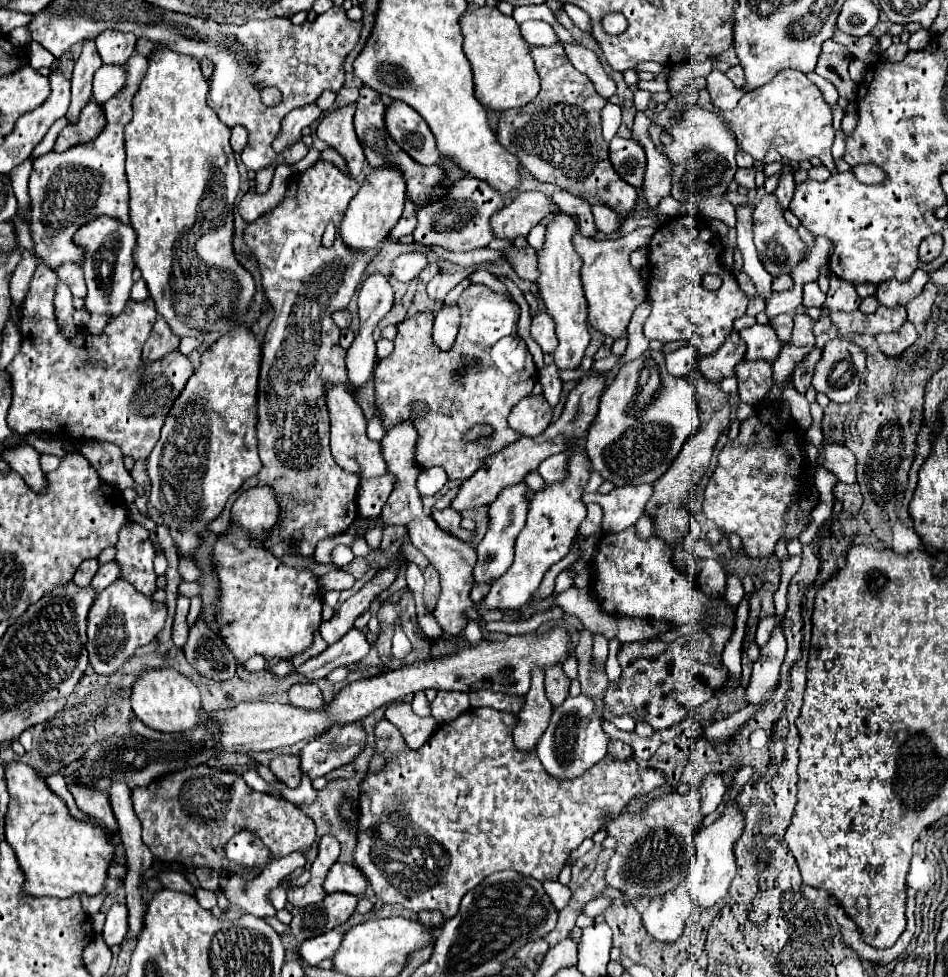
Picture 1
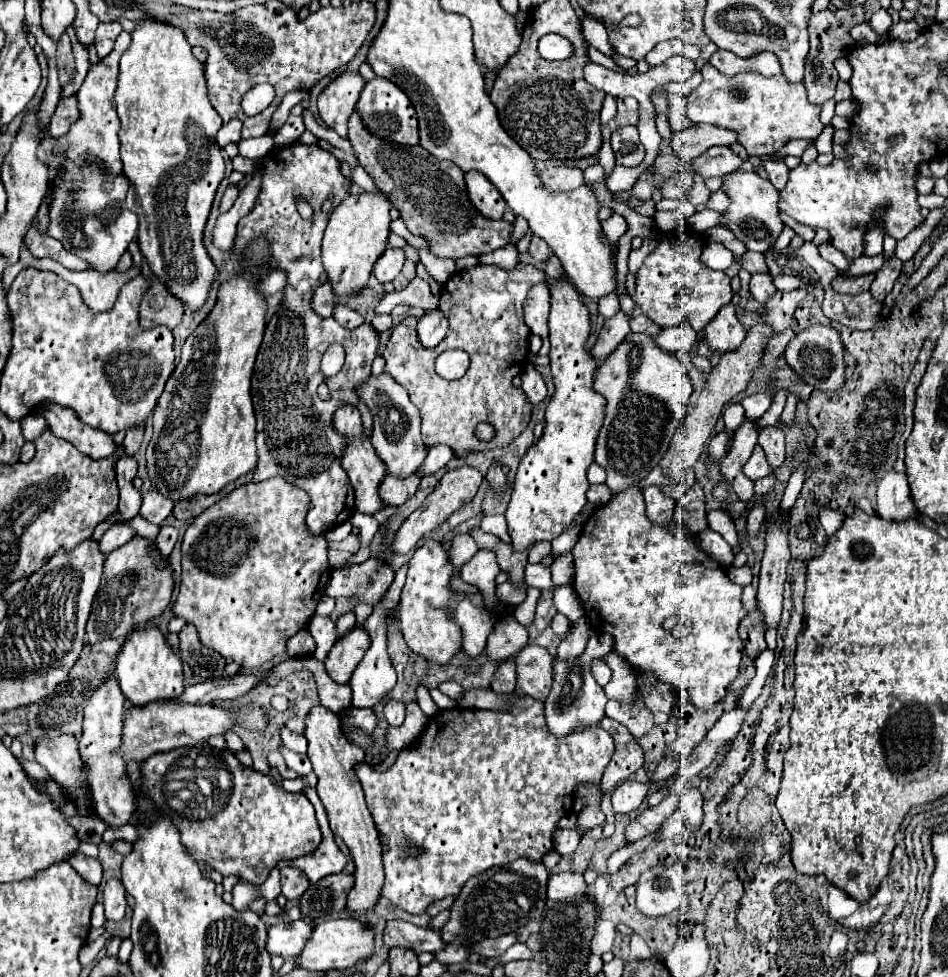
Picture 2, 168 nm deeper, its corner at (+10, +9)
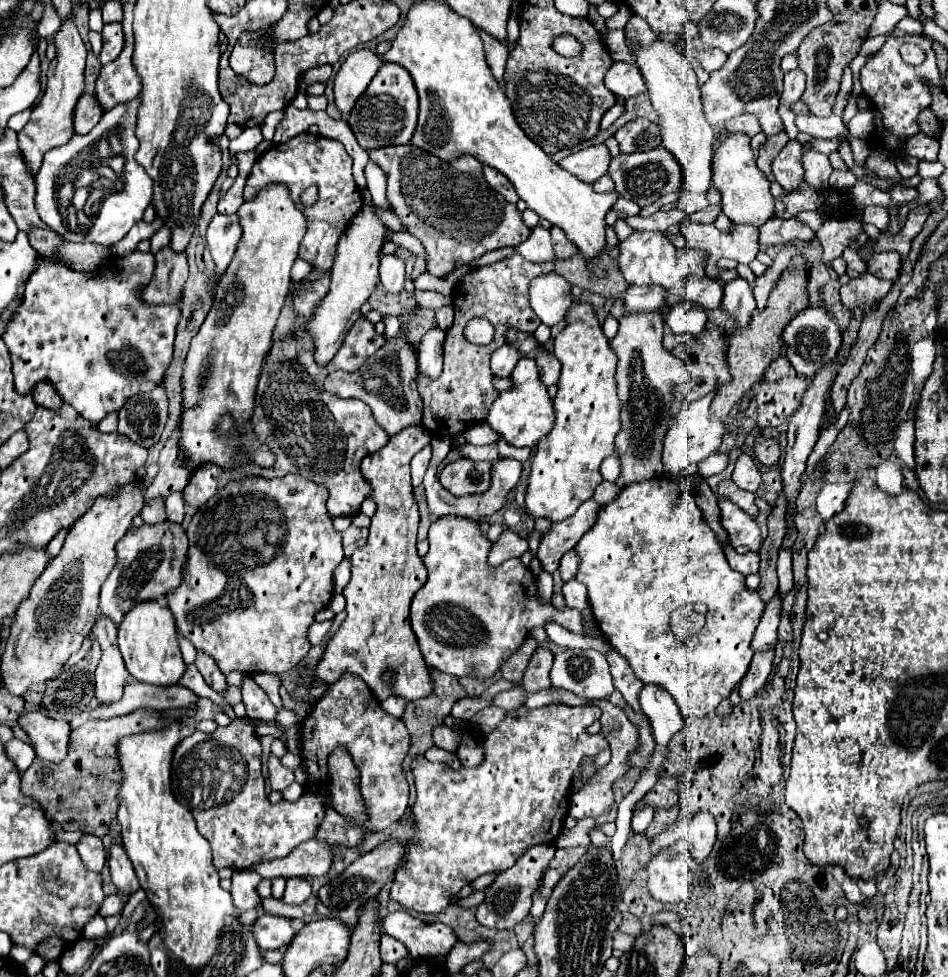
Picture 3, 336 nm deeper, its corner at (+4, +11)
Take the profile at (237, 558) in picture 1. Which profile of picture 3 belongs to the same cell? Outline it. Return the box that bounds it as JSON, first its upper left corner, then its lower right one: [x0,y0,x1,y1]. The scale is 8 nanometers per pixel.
[166,474,344,674]

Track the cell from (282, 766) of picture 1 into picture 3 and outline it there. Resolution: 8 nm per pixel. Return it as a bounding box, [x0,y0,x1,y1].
[268,756,294,792]

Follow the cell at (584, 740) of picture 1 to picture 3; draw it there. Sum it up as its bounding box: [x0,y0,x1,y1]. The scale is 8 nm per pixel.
[550,650,614,698]

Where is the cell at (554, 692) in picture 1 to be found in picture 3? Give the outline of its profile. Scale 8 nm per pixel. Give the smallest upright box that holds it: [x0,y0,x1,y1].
[522,646,554,692]

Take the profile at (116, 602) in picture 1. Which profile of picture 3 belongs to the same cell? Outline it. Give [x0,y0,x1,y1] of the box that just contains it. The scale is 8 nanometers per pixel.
[100,520,188,624]

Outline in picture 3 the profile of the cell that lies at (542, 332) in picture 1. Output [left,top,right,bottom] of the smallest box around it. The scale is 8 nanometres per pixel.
[530,272,578,326]

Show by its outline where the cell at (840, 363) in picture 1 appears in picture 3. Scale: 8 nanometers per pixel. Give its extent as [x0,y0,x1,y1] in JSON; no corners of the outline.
[782,306,842,378]

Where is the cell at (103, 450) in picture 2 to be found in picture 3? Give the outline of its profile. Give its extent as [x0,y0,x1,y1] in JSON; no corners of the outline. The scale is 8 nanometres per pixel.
[32,380,62,410]

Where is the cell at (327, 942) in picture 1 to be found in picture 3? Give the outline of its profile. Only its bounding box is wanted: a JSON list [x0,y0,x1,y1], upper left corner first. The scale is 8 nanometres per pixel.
[250,914,296,950]

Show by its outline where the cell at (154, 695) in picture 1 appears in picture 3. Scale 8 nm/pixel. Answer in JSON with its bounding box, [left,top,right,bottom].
[118,600,186,686]

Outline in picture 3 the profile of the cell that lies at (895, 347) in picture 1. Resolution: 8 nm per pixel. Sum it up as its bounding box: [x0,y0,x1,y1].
[840,272,892,310]

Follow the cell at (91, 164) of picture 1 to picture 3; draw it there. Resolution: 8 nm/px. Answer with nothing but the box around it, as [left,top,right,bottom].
[96,4,140,110]

